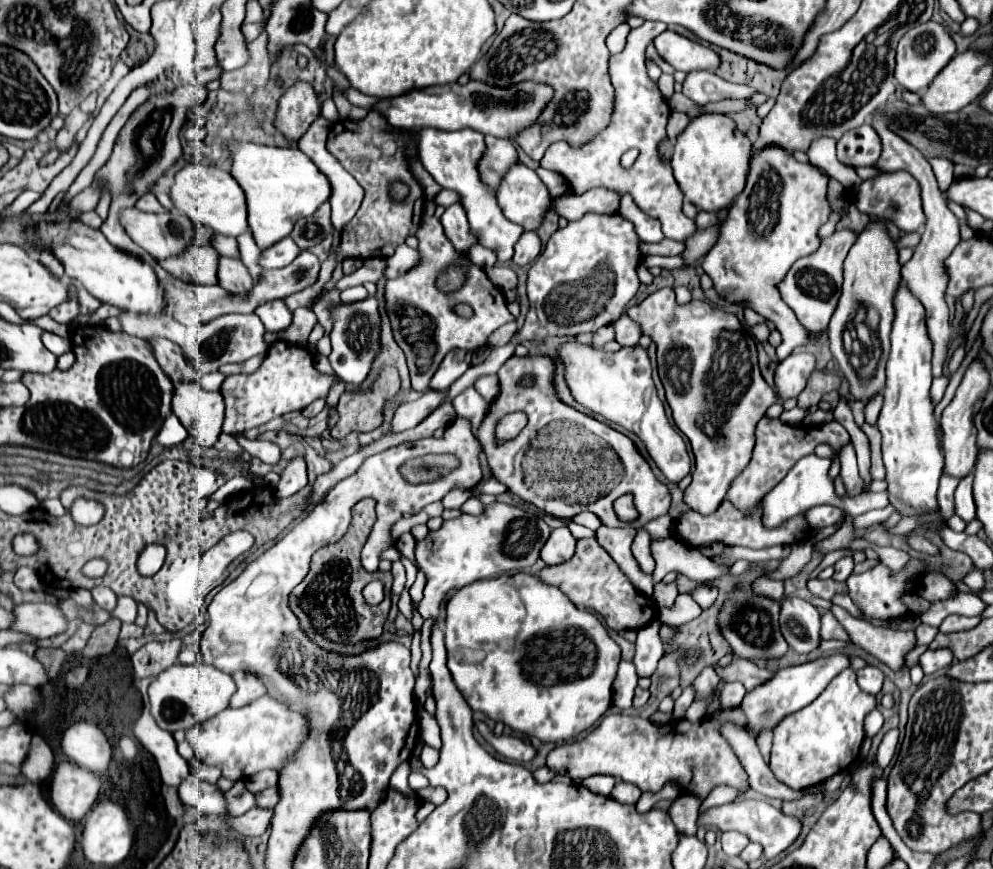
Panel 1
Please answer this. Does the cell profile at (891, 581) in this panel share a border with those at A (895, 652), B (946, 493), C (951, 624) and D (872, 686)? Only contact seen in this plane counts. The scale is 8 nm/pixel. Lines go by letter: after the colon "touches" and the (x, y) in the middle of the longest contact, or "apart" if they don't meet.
A: touches (866, 620)
B: apart
C: apart
D: apart

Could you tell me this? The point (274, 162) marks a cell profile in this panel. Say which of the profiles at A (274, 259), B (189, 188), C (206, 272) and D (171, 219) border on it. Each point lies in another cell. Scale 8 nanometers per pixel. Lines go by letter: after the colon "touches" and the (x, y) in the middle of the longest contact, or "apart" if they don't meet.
A: touches (275, 243)
B: touches (244, 195)
C: apart
D: apart

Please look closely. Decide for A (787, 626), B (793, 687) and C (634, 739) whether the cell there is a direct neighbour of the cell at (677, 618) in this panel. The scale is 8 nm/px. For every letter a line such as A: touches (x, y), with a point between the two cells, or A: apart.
A: apart
B: apart
C: apart

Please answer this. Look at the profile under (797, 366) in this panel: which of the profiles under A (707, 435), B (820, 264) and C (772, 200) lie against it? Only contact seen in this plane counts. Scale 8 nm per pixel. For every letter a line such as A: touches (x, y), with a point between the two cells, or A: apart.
A: touches (774, 393)
B: apart
C: touches (786, 356)

